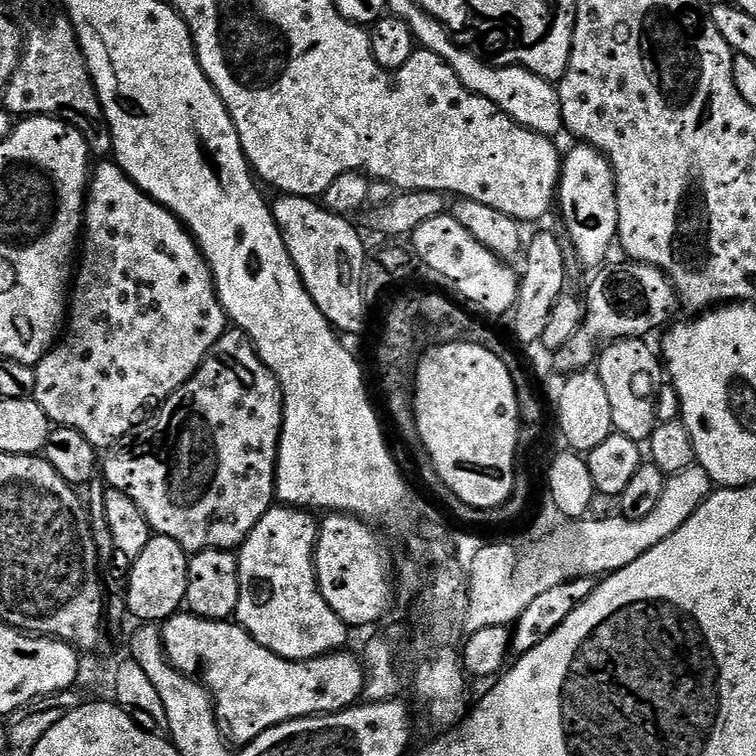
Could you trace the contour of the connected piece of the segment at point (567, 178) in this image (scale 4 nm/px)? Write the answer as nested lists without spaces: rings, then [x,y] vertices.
[[[582,143],[575,147],[566,152],[560,166],[558,212],[560,208],[564,228],[568,231],[566,238],[572,244],[575,259],[577,256],[586,267],[596,270],[609,259],[608,251],[617,243],[616,179],[610,162],[598,149]]]

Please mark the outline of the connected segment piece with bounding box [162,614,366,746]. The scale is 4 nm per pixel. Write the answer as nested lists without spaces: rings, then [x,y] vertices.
[[[177,614],[162,624],[162,647],[169,664],[183,676],[197,676],[208,689],[215,705],[217,726],[229,745],[245,746],[264,731],[291,720],[307,716],[323,716],[350,708],[361,699],[364,691],[363,663],[348,650],[330,652],[312,660],[287,660],[259,644],[245,628],[226,620],[203,620],[200,616]]]

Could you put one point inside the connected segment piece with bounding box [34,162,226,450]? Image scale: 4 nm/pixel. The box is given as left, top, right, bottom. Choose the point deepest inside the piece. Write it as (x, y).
(144, 314)

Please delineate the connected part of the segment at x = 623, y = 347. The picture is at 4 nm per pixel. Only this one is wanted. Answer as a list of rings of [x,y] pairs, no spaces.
[[[643,339],[613,340],[599,353],[598,371],[602,386],[606,386],[606,398],[610,398],[610,414],[614,414],[615,431],[637,442],[647,441],[658,423],[656,375],[662,372],[661,357],[657,353],[655,356],[651,346]]]

